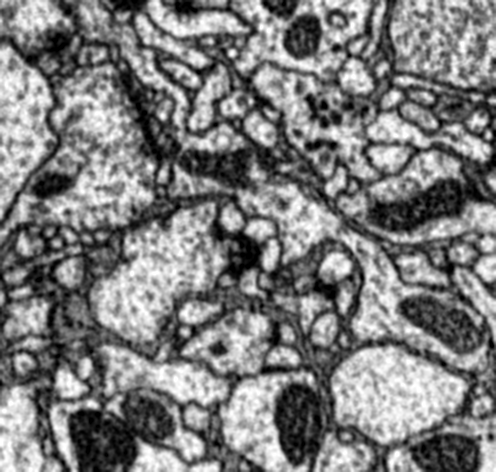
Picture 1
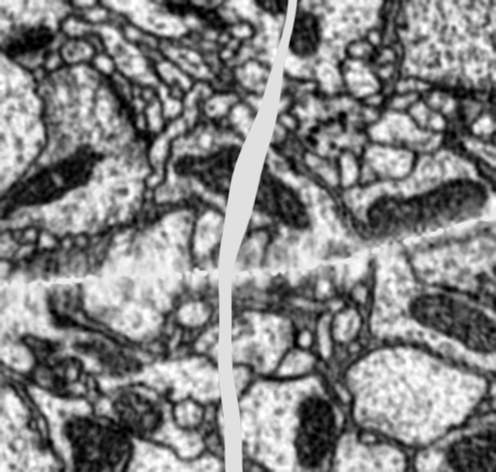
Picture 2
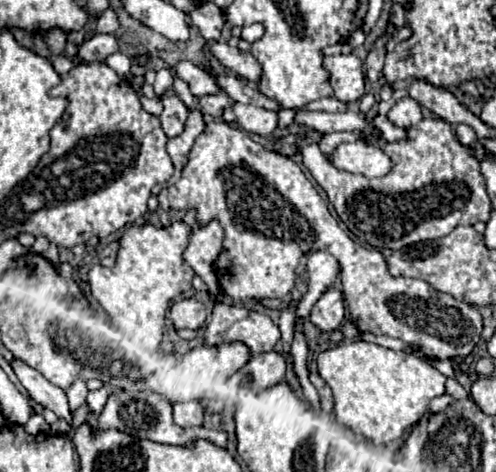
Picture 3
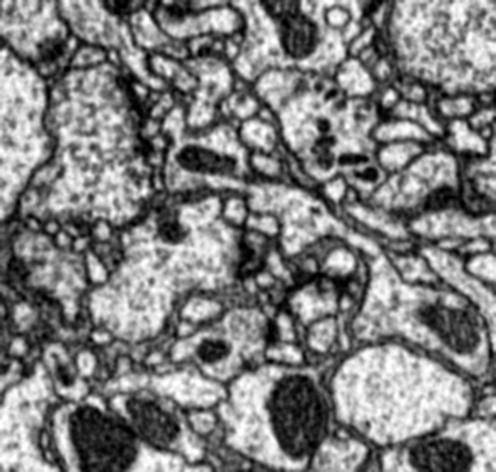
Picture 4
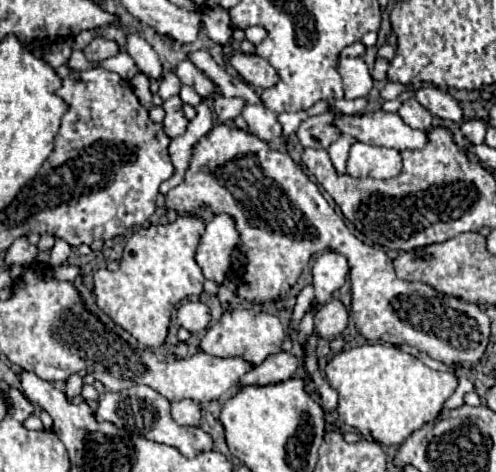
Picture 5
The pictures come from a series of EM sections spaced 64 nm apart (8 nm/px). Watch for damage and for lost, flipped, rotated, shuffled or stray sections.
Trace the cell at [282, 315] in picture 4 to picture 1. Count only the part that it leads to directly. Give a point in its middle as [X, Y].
[286, 334]

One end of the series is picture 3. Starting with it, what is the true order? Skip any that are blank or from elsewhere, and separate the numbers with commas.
3, 5, 2, 1, 4

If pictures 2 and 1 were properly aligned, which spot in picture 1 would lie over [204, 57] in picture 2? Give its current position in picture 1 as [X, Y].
[216, 57]

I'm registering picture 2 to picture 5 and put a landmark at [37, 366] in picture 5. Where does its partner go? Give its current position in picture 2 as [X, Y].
[26, 364]

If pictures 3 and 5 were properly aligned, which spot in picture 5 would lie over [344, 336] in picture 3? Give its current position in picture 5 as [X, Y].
[351, 339]

